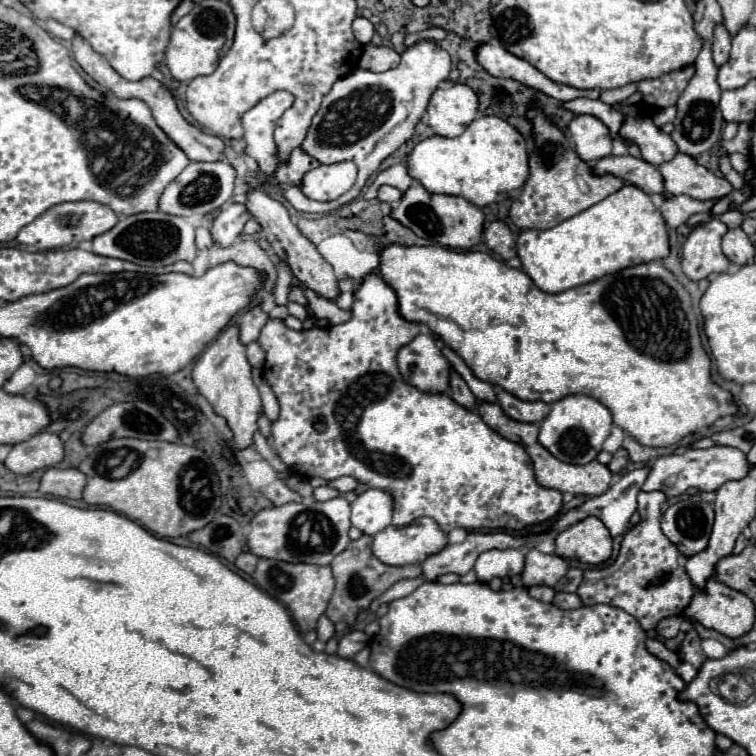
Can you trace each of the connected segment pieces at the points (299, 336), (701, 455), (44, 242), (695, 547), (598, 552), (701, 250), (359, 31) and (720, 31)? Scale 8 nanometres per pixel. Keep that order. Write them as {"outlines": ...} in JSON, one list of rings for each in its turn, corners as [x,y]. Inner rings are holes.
{"outlines":[[[[374,272],[366,274],[362,286],[356,288],[352,320],[346,324],[296,332],[286,328],[282,320],[268,320],[258,344],[266,354],[264,378],[280,402],[280,416],[272,424],[272,436],[282,462],[292,472],[310,478],[354,476],[360,482],[356,494],[368,488],[386,490],[394,498],[394,526],[406,526],[416,518],[430,516],[448,534],[454,528],[520,530],[556,518],[562,508],[562,492],[536,482],[532,462],[520,444],[502,438],[476,412],[458,406],[448,394],[424,394],[402,380],[396,354],[418,334],[418,324],[398,318],[394,290]],[[316,418],[326,422],[324,432],[312,428]]],[[[712,446],[706,450],[686,450],[686,454],[670,454],[670,456],[658,458],[650,468],[650,476],[644,482],[642,490],[664,490],[668,498],[680,496],[688,488],[714,492],[724,482],[744,478],[750,470],[752,470],[752,464],[746,460],[746,454],[738,448]]],[[[64,202],[58,206],[52,206],[46,210],[46,214],[38,216],[34,222],[24,226],[16,240],[26,246],[36,246],[38,250],[50,250],[50,248],[62,248],[64,244],[74,244],[82,240],[92,240],[98,234],[104,234],[118,222],[118,216],[110,206],[100,202]]],[[[680,500],[662,514],[662,532],[684,556],[692,556],[708,546],[712,522],[712,504]]],[[[588,516],[556,536],[558,556],[584,564],[602,564],[612,554],[612,538],[602,520]]],[[[720,218],[692,228],[682,248],[682,270],[690,280],[702,280],[728,270],[730,262],[720,248],[720,240],[726,232],[728,226]]],[[[356,18],[352,22],[352,32],[354,32],[354,38],[360,42],[360,44],[370,44],[372,36],[374,36],[374,26],[368,18]]],[[[716,24],[714,28],[714,44],[712,44],[712,52],[714,52],[714,62],[716,66],[722,66],[726,62],[726,58],[730,56],[730,34],[722,24]]]]}

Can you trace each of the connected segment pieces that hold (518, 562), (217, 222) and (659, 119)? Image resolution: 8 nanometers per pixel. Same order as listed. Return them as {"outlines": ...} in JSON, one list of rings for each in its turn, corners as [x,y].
{"outlines":[[[[516,548],[508,550],[486,550],[478,556],[474,572],[480,582],[490,582],[494,576],[506,578],[516,576],[524,570],[524,552]]],[[[226,204],[220,208],[220,212],[214,216],[212,224],[210,224],[210,234],[212,234],[212,240],[226,248],[226,246],[232,246],[234,238],[242,232],[246,220],[250,218],[248,210],[244,204]]],[[[670,106],[668,108],[660,110],[654,117],[653,122],[658,127],[663,127],[667,123],[671,123],[675,120],[676,107]]]]}

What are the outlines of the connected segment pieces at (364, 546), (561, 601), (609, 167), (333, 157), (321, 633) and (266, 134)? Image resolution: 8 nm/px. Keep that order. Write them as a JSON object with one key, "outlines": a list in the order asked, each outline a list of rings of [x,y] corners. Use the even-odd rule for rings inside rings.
{"outlines":[[[[362,534],[358,540],[352,540],[348,544],[348,548],[344,552],[340,552],[334,560],[332,560],[332,572],[336,578],[336,590],[330,598],[330,604],[326,608],[326,616],[332,622],[346,622],[346,624],[354,624],[356,614],[360,610],[366,610],[370,606],[372,600],[376,600],[380,594],[384,594],[394,582],[398,580],[406,580],[406,578],[416,578],[422,574],[420,564],[408,564],[408,566],[388,566],[384,562],[380,562],[372,550],[372,536]]],[[[556,592],[554,600],[552,600],[558,608],[562,610],[572,610],[572,608],[578,608],[582,606],[582,600],[578,594],[568,594],[568,592]]],[[[606,156],[600,158],[594,166],[596,174],[614,174],[620,176],[626,184],[634,184],[646,194],[662,194],[664,192],[664,178],[660,170],[648,164],[642,158],[626,156]]],[[[422,40],[414,46],[410,46],[408,50],[404,50],[402,62],[392,70],[370,72],[370,70],[358,68],[352,74],[340,78],[332,86],[332,90],[324,96],[322,106],[316,112],[316,116],[312,118],[306,140],[300,148],[306,154],[310,154],[312,158],[316,158],[318,162],[342,162],[342,160],[356,162],[356,166],[358,166],[356,184],[352,186],[352,190],[348,190],[346,194],[342,194],[340,198],[330,200],[330,202],[310,200],[302,194],[298,187],[278,184],[276,188],[300,212],[326,214],[330,210],[336,210],[336,208],[352,202],[354,198],[358,198],[358,194],[362,192],[368,178],[380,168],[382,160],[386,156],[390,156],[400,144],[404,144],[412,138],[416,124],[422,118],[432,92],[436,90],[436,86],[442,80],[448,78],[448,74],[450,74],[450,54],[446,54],[446,50],[442,50],[436,42]],[[424,54],[430,54],[430,64],[428,66],[416,66],[414,68],[414,80],[412,80],[412,64],[424,62]],[[412,86],[414,86],[414,90],[412,90]],[[382,142],[384,142],[384,146],[380,146]]],[[[320,616],[320,620],[318,620],[318,628],[316,628],[316,634],[318,634],[318,640],[328,642],[330,638],[334,638],[334,636],[336,636],[334,624],[332,624],[326,616]]],[[[274,92],[260,100],[252,110],[242,116],[244,126],[244,152],[258,162],[258,170],[270,180],[278,168],[278,154],[274,144],[274,126],[286,108],[294,104],[290,92]]]]}

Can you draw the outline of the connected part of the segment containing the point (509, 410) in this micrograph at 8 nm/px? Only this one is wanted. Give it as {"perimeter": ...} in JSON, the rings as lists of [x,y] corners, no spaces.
{"perimeter":[[[504,390],[498,392],[498,404],[510,418],[518,422],[540,422],[550,412],[550,406],[546,402],[526,402]]]}

